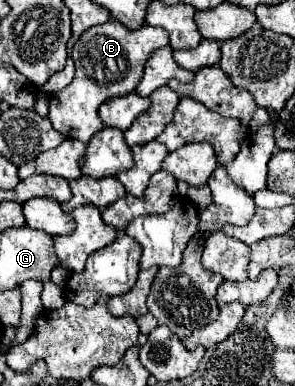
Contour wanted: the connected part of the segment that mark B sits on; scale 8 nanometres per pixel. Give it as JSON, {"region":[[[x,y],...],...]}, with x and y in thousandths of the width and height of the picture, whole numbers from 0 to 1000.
{"region":[[[373,49],[346,65],[319,65],[292,75],[244,127],[244,153],[258,163],[251,210],[210,236],[169,246],[163,303],[183,334],[203,339],[217,355],[244,355],[278,370],[298,370],[319,345],[353,334],[332,303],[332,277],[380,251],[414,251],[447,241],[481,205],[488,163],[502,158],[508,137],[563,117],[569,117],[563,80],[515,65],[481,65],[475,75],[441,80],[414,60]]]}

